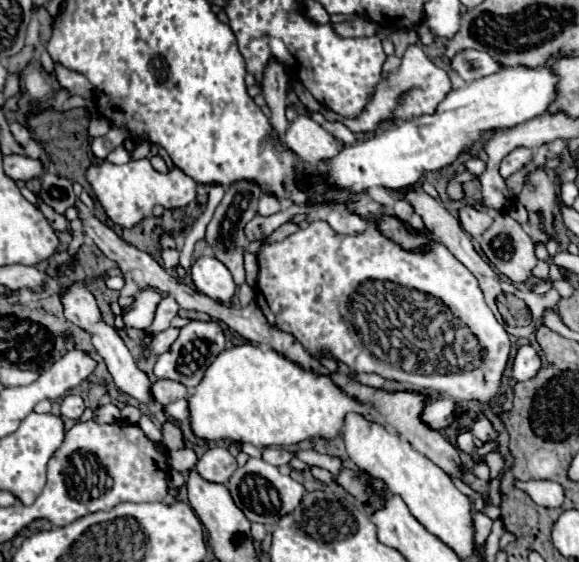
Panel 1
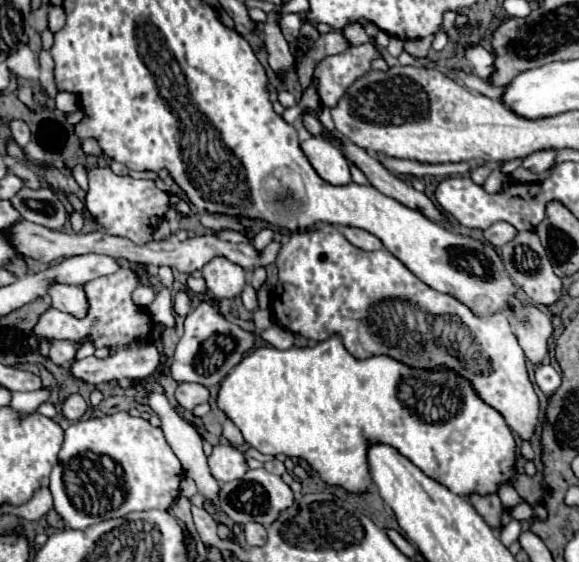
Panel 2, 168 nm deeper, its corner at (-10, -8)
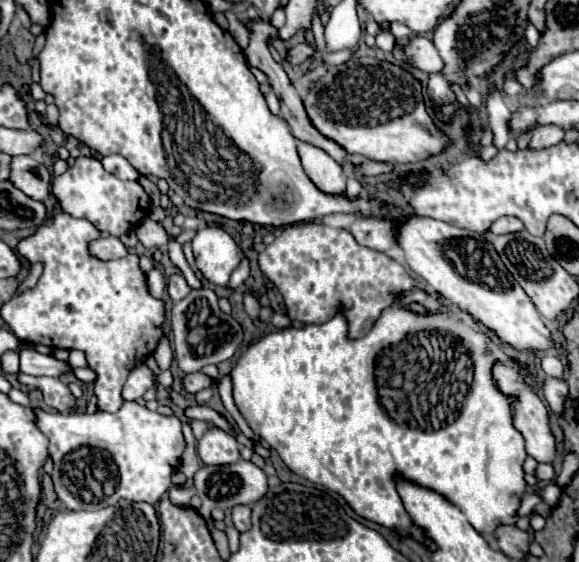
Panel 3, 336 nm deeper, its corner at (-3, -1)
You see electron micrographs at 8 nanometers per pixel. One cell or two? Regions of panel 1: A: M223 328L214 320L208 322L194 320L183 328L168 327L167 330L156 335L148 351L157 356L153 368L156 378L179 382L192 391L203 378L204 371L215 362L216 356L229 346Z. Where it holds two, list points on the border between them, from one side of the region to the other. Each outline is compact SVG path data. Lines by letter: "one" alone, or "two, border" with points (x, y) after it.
A: two, border (181, 328), (177, 338), (169, 347), (156, 355)

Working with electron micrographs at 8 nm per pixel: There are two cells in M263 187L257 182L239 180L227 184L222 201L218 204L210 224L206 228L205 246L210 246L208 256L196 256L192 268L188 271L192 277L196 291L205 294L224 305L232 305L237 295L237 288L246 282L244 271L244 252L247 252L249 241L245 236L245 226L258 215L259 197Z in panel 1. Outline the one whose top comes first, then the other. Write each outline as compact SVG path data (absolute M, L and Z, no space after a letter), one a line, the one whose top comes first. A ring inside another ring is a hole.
M239 180L227 184L222 201L218 204L210 224L206 228L205 246L210 246L210 254L216 260L223 262L232 274L236 285L240 286L246 282L246 272L244 271L244 252L247 252L249 241L245 236L245 226L258 215L259 197L263 194L263 187L257 182Z
M212 254L196 256L192 268L188 271L192 277L196 291L205 294L224 305L232 305L237 295L238 285L235 284L232 274L223 262L219 262Z

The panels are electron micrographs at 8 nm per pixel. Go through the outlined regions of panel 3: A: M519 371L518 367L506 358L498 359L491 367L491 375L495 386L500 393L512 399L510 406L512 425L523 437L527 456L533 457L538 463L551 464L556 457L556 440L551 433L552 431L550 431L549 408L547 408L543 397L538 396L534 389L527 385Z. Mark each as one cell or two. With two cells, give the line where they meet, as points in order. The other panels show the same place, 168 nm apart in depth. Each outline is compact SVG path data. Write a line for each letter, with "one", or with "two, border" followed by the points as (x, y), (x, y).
A: one

